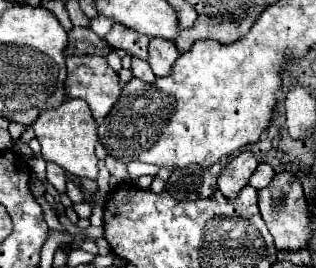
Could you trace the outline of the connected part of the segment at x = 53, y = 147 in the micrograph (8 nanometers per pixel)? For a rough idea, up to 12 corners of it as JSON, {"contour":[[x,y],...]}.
{"contour":[[84,100],[42,112],[42,158],[96,180],[96,122]]}

